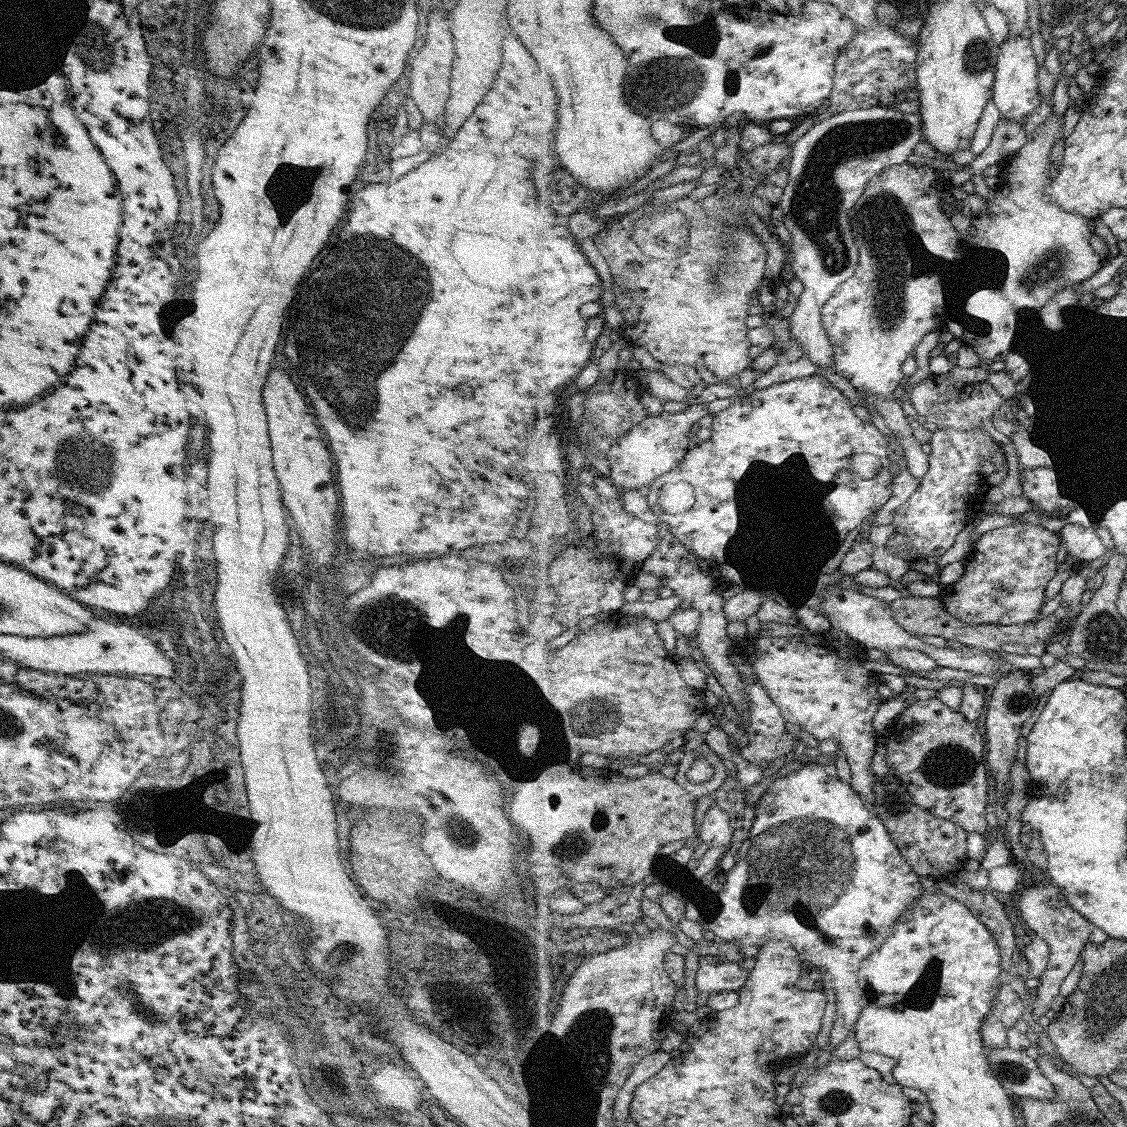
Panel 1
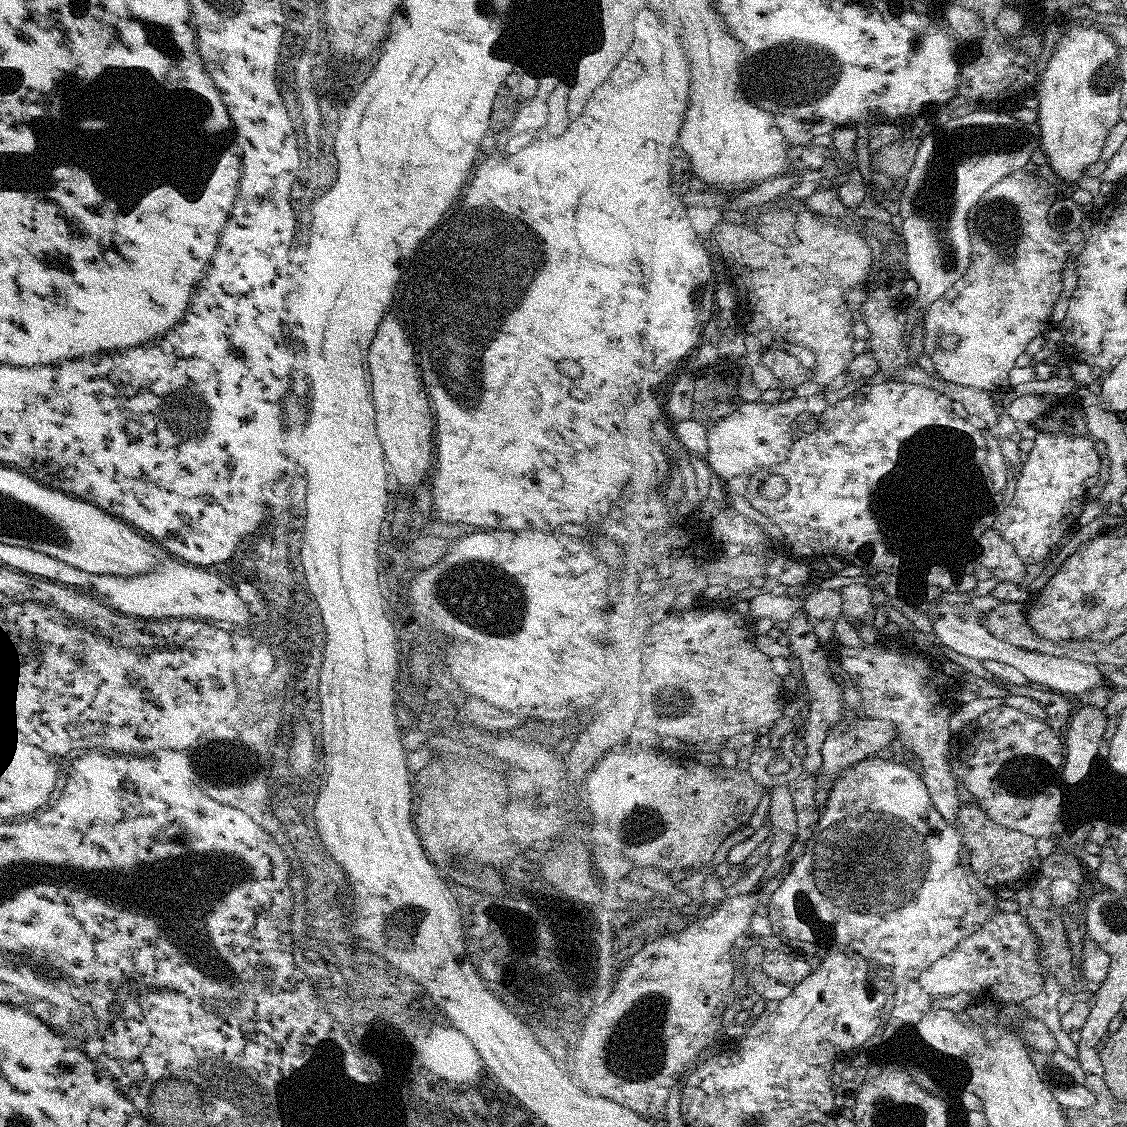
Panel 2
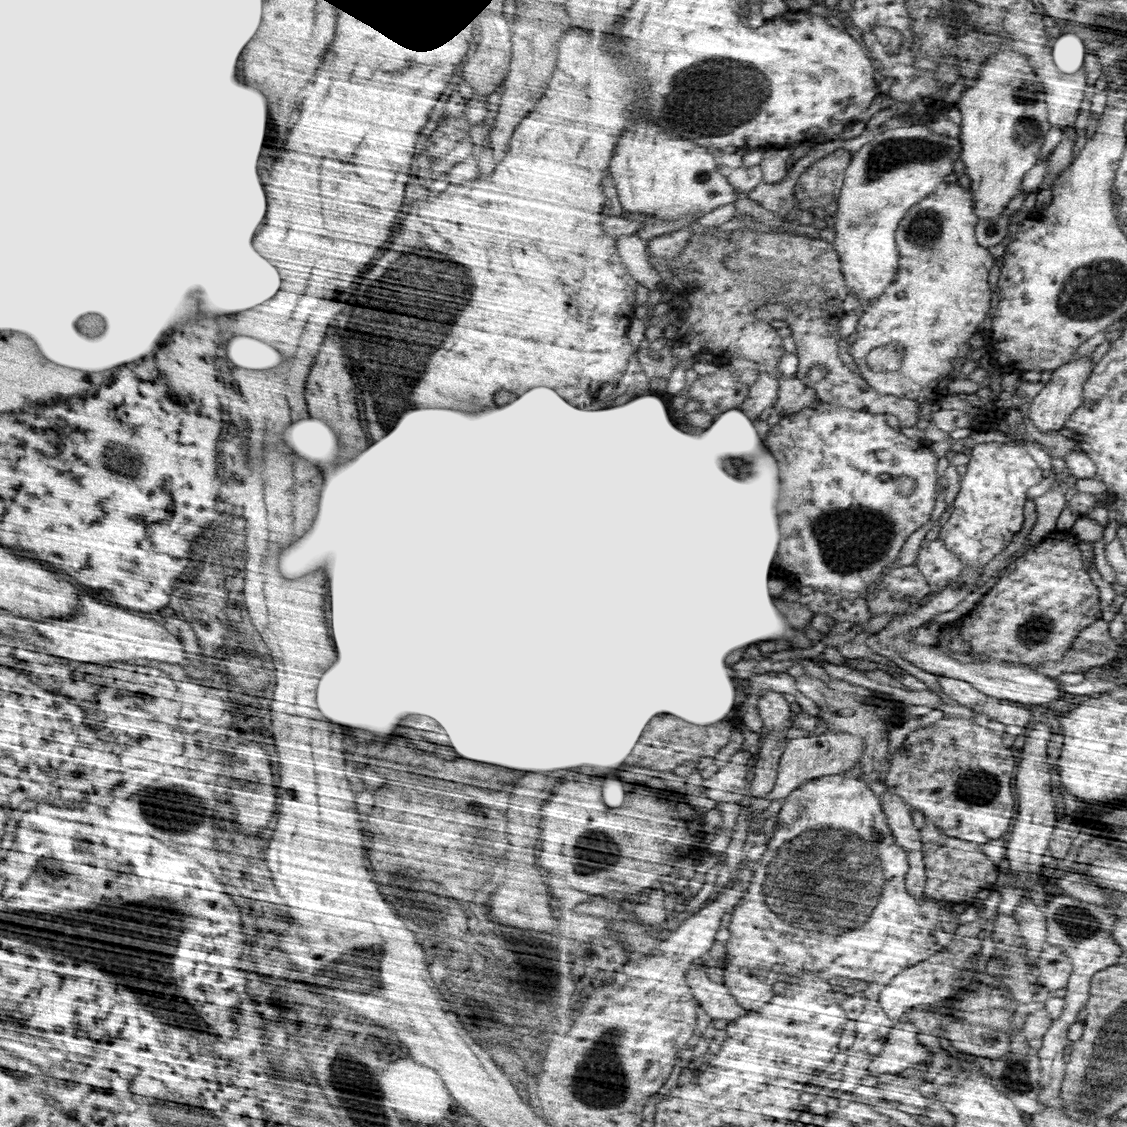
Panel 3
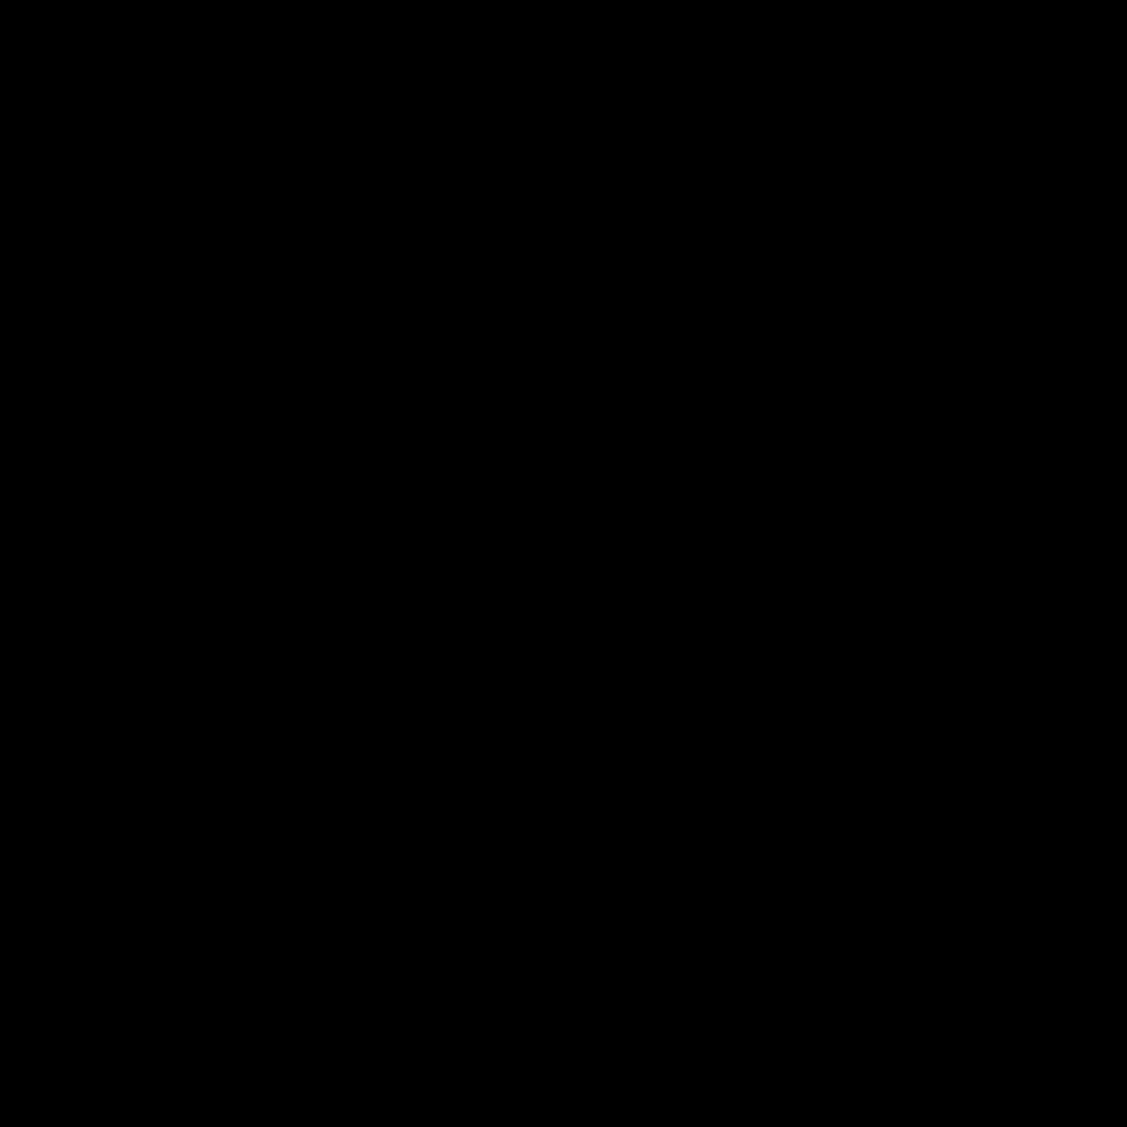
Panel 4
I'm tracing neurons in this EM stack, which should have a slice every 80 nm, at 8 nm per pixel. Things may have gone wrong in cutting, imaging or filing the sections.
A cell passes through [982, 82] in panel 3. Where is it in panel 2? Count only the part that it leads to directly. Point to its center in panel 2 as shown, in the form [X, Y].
[1080, 96]

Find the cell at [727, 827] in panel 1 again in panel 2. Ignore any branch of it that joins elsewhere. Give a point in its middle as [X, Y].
[783, 812]

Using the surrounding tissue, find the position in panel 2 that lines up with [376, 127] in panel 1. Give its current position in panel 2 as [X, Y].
[500, 96]

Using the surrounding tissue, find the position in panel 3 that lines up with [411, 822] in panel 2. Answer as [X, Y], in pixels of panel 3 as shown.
[365, 859]

